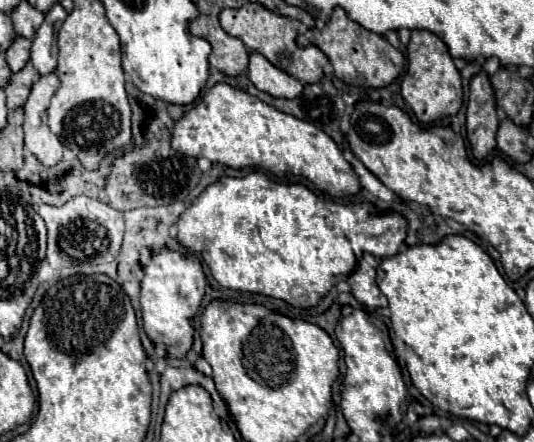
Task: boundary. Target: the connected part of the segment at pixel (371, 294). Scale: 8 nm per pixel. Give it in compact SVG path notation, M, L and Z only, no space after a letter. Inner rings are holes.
M363 253L363 257L357 261L355 271L347 279L351 285L351 293L365 307L385 307L387 305L387 297L379 291L379 285L375 281L377 265L379 265L377 257L373 257L371 253Z

